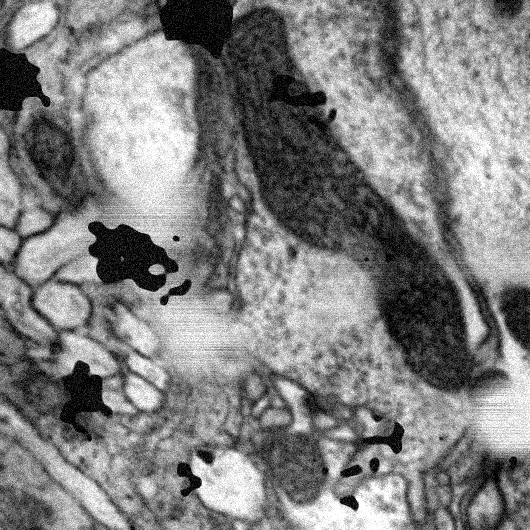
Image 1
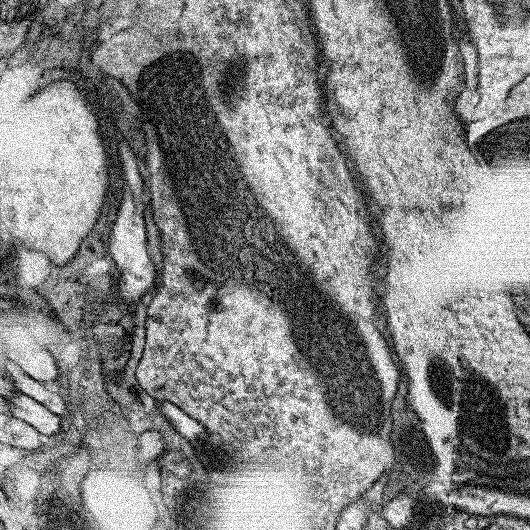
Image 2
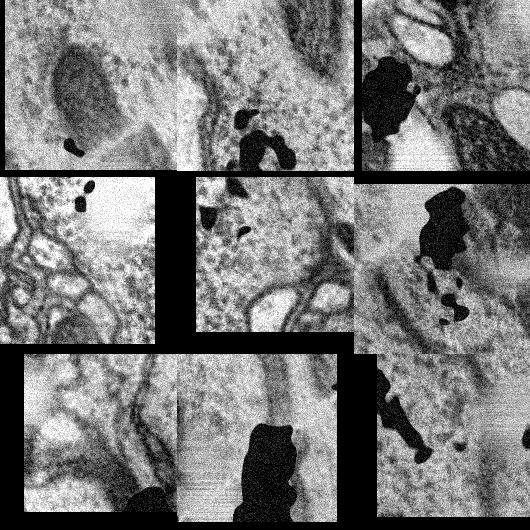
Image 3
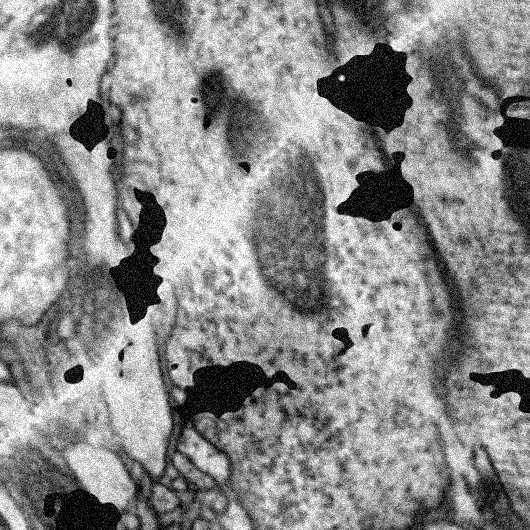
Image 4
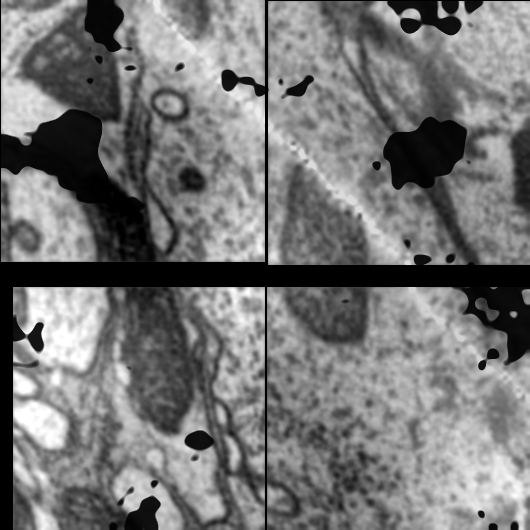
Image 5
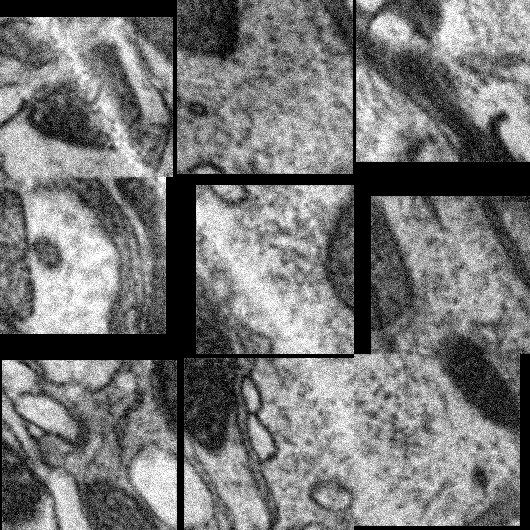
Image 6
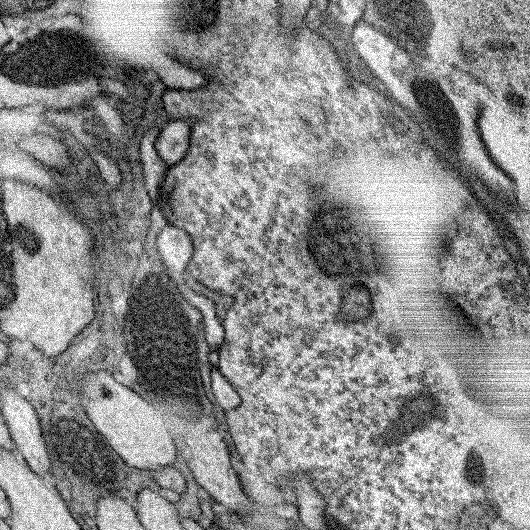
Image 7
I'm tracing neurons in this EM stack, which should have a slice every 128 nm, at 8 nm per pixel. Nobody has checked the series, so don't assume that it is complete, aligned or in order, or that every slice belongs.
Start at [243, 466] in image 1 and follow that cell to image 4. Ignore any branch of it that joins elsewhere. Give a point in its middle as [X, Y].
[100, 471]

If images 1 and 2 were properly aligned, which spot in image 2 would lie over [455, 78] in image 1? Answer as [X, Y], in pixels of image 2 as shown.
[375, 122]

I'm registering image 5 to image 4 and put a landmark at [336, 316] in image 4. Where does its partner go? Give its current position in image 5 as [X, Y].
[373, 337]

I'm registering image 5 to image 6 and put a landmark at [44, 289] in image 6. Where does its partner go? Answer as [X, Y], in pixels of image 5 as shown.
[28, 309]

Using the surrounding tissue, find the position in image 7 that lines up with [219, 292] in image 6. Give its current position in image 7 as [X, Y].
[177, 242]

